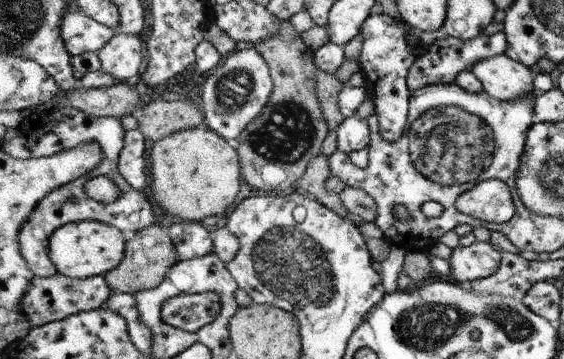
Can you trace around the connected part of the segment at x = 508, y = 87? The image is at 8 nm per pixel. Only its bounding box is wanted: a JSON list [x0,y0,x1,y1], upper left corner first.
[471,54,533,102]

